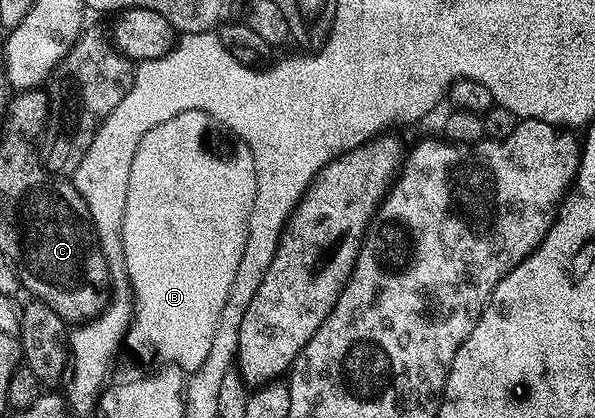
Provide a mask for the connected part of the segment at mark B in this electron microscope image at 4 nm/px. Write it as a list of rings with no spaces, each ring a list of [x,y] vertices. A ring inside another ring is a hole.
[[[186,110],[145,132],[129,168],[129,192],[125,196],[123,259],[135,293],[135,316],[125,346],[127,350],[156,354],[160,363],[171,363],[183,372],[199,370],[209,348],[213,348],[214,334],[245,252],[247,221],[255,199],[255,165],[249,148],[236,145],[228,162],[210,154],[203,143],[207,126],[205,112]]]

